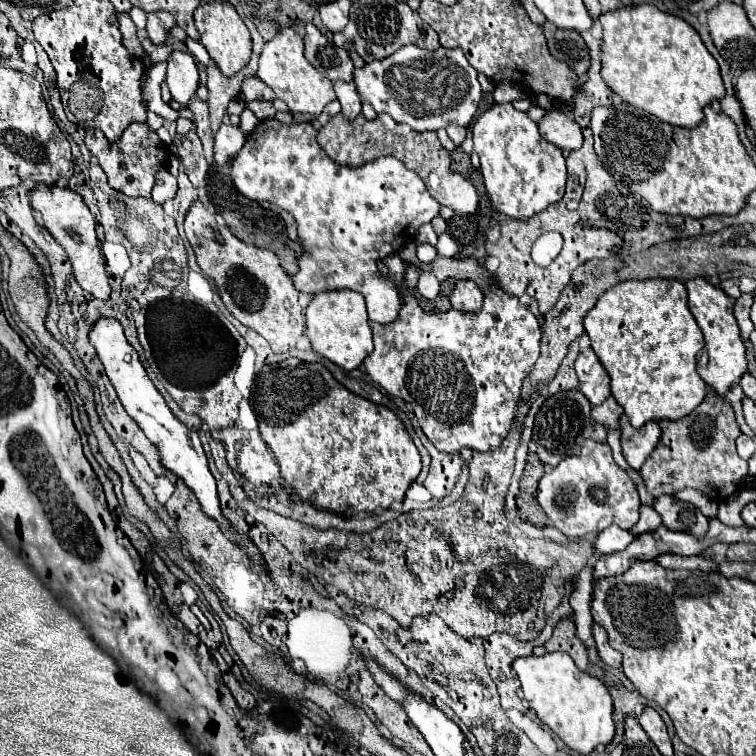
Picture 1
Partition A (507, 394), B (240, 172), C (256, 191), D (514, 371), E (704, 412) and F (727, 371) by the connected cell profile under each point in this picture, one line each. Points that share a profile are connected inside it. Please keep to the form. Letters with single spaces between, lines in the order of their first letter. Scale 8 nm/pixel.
A D
B C
E
F

